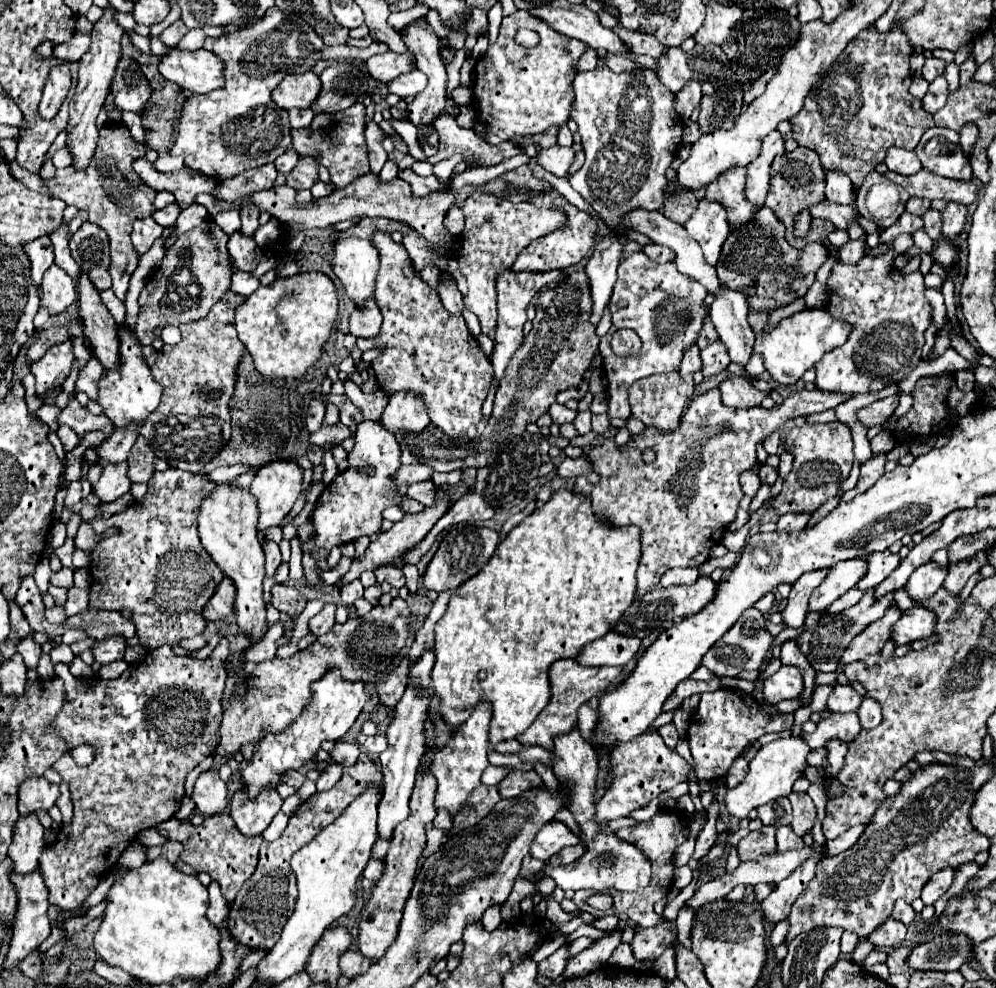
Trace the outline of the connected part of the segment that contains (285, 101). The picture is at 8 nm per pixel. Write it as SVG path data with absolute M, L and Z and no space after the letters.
M314 72L288 74L272 92L276 106L290 108L310 108L310 102L320 94L320 78Z

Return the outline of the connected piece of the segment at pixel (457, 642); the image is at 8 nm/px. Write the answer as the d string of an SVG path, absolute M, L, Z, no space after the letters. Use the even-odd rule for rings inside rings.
M572 488L556 490L550 496L550 500L544 504L544 508L540 508L540 514L530 514L528 518L524 518L518 526L514 526L508 532L508 536L498 544L490 562L482 568L482 572L478 572L476 576L472 576L470 580L466 580L458 586L458 590L452 594L452 598L448 602L446 614L436 624L436 648L434 648L436 664L432 670L432 686L434 686L436 696L440 698L440 712L446 720L446 724L452 730L456 730L472 714L478 700L488 700L488 702L492 702L492 724L490 724L492 746L496 746L502 740L516 738L516 734L526 732L528 726L536 720L536 716L542 712L542 708L550 700L550 682L548 682L550 664L556 660L562 660L562 658L576 658L582 646L586 646L588 642L602 638L606 632L610 632L610 626L614 622L618 622L618 618L632 604L634 590L636 590L638 562L640 562L640 530L638 530L638 526L614 526L614 524L598 518L598 514L592 512L588 494L574 492Z

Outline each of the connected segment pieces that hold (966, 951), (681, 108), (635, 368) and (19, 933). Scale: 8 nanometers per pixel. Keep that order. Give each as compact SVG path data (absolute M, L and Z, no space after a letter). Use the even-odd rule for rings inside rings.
M942 932L932 940L912 948L908 958L910 972L916 970L958 970L964 962L974 958L974 944L966 934Z
M688 82L682 90L676 92L674 108L678 110L678 114L682 114L684 120L688 120L690 114L692 114L692 110L694 110L696 106L700 106L700 98L702 98L700 84L698 84L698 82Z
M634 252L630 258L620 262L616 290L612 292L612 298L610 298L612 328L600 340L600 348L598 348L604 358L602 368L608 378L606 414L610 418L626 420L630 416L628 388L632 382L652 374L678 370L686 346L696 344L698 332L702 328L702 318L708 314L704 298L706 298L706 288L700 282L694 282L692 278L678 274L674 264L662 266L650 260L643 252ZM620 328L630 328L640 336L642 348L636 356L621 358L612 352L610 338Z
M14 870L10 872L10 882L16 890L18 898L18 908L12 924L12 940L10 940L10 950L4 962L4 968L14 968L22 958L26 958L32 950L40 946L50 936L50 920L48 920L48 888L44 884L44 878L40 870L34 870L30 874L16 874Z

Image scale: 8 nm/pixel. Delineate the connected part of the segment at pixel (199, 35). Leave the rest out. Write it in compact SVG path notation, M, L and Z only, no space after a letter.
M196 28L196 30L188 30L188 34L182 38L182 42L178 44L178 50L184 50L184 52L190 52L190 50L196 50L196 48L202 48L202 42L204 42L206 34Z

